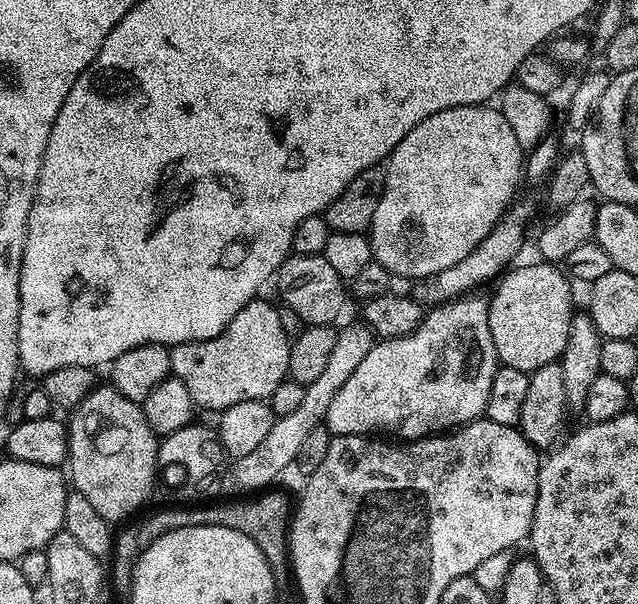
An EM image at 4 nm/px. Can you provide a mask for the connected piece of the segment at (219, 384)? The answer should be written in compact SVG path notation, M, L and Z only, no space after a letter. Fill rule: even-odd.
M254 299L227 323L227 327L215 339L206 341L188 341L174 345L169 350L172 376L178 377L191 391L191 399L198 410L214 409L220 411L235 407L235 403L248 401L265 401L283 383L289 375L288 353L291 338L283 331L283 322L279 319L279 308L269 301Z

